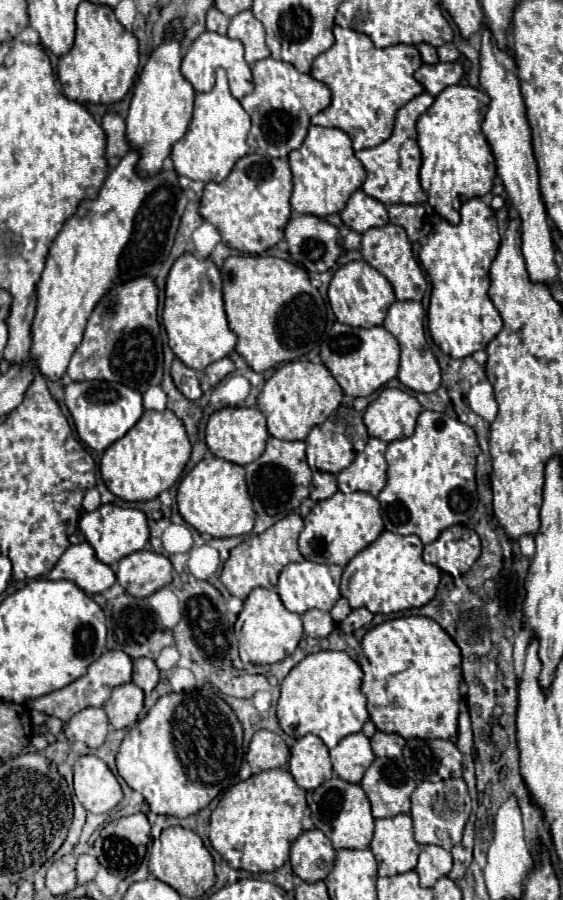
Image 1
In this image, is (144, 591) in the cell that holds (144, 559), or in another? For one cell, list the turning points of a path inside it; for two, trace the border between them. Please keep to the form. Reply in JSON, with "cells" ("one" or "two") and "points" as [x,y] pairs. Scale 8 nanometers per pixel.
{"cells":"one","points":[[152,560],[152,586]]}

